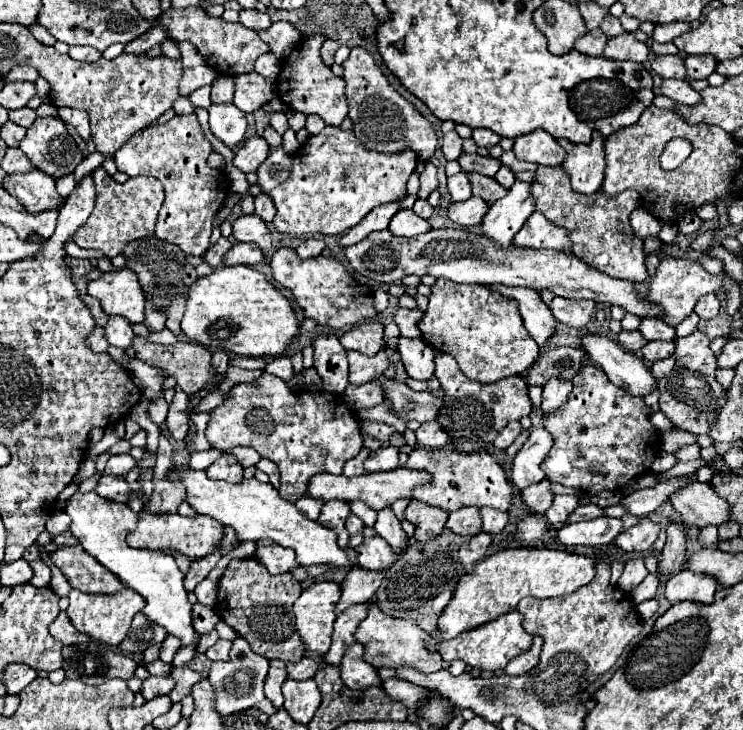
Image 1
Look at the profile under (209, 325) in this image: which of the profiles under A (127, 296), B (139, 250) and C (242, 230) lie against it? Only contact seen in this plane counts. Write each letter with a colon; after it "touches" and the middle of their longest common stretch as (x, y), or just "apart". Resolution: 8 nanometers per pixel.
A: apart
B: touches (184, 303)
C: apart

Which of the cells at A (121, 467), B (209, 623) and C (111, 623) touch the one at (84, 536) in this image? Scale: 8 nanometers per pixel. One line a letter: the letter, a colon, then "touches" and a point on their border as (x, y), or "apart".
A: apart
B: touches (191, 622)
C: touches (139, 595)

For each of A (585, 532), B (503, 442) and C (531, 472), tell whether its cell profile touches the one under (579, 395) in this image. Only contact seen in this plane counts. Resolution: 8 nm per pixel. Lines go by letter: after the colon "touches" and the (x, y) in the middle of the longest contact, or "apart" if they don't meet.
A: apart
B: apart
C: touches (548, 451)

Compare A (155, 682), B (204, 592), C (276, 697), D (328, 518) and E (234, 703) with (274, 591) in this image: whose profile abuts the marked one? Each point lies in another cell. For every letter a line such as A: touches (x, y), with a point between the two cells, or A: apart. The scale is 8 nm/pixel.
A: apart
B: touches (216, 594)
C: touches (279, 659)
D: apart
E: touches (251, 647)

